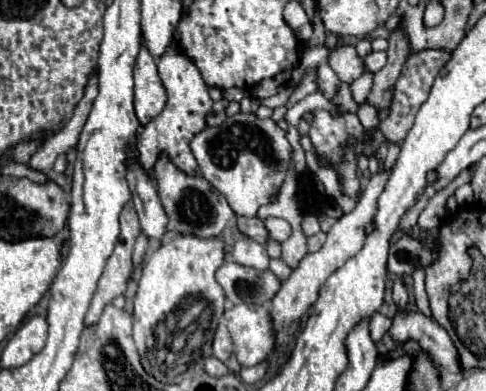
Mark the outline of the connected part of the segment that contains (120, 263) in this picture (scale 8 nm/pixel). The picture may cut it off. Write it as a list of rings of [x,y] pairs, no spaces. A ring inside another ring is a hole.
[[[128,202],[122,208],[120,228],[122,228],[122,232],[120,232],[120,238],[116,242],[116,248],[114,248],[112,256],[106,260],[104,272],[98,280],[98,288],[94,292],[90,310],[86,314],[86,324],[98,322],[102,308],[106,304],[110,304],[112,298],[126,292],[126,284],[128,284],[128,278],[132,274],[132,248],[134,248],[134,242],[140,234],[138,216],[136,216],[132,202]]]

